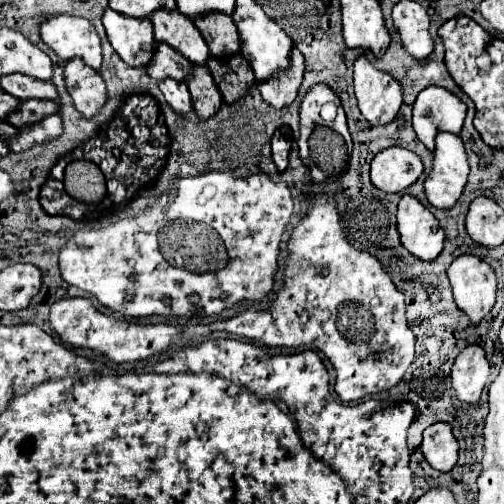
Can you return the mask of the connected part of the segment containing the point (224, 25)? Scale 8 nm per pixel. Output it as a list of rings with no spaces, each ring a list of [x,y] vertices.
[[[209,13],[207,17],[197,17],[195,25],[207,41],[211,55],[233,57],[239,53],[239,33],[231,17],[223,13]]]

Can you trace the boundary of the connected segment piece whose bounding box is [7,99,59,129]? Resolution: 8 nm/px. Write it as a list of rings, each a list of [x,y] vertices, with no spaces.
[[[23,101],[23,105],[11,113],[11,117],[7,117],[7,121],[11,125],[15,125],[17,129],[25,129],[29,125],[35,125],[39,123],[41,119],[49,117],[49,115],[55,115],[59,113],[59,103],[55,101]]]

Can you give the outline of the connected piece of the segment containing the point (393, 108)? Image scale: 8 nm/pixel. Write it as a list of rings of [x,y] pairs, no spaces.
[[[363,55],[353,65],[355,97],[361,115],[371,125],[391,123],[403,103],[401,85],[385,71],[375,69]]]

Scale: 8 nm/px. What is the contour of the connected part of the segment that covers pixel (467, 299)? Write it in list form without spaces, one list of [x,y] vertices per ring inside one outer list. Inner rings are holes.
[[[461,255],[449,265],[447,273],[449,273],[449,281],[451,281],[451,287],[453,287],[453,297],[455,297],[457,307],[463,313],[467,313],[473,323],[479,323],[495,305],[497,281],[495,281],[493,269],[475,255]]]

